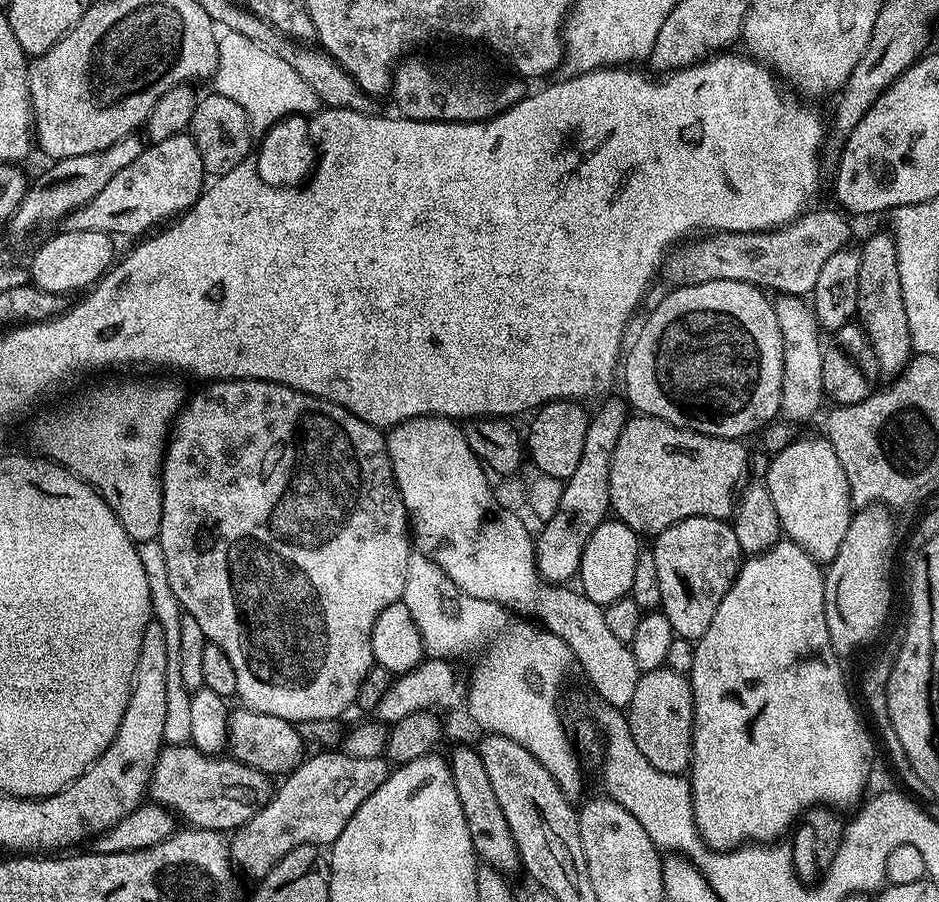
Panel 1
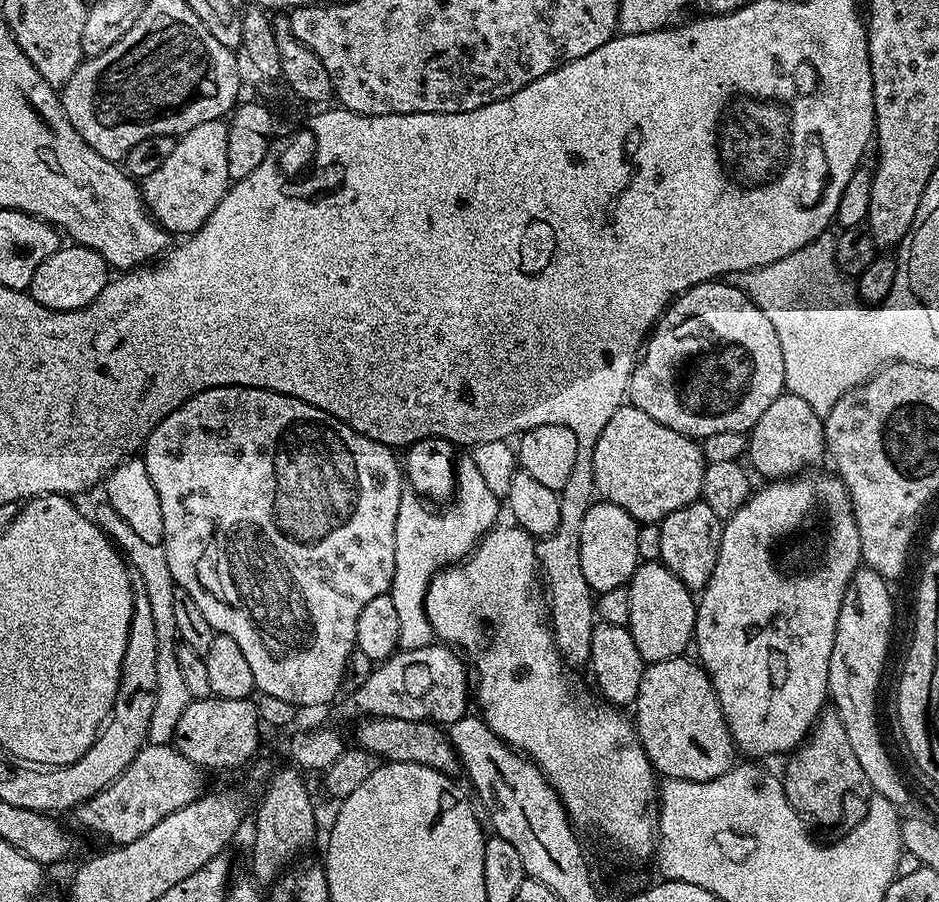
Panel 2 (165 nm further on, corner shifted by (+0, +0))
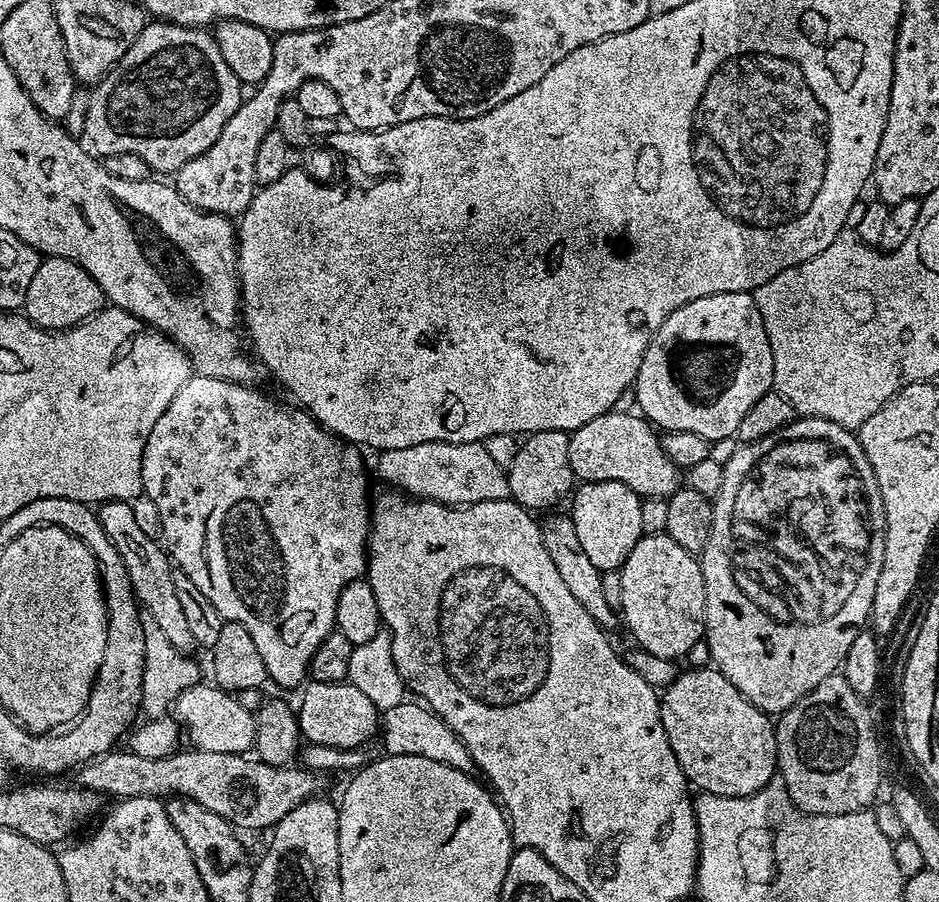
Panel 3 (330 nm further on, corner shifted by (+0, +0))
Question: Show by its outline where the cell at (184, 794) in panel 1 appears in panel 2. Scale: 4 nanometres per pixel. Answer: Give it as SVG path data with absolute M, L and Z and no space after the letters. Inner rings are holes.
M147 743L116 781L74 809L76 824L104 840L112 840L108 842L113 845L129 844L158 826L166 814L174 814L174 810L199 800L204 784L200 776L199 766L172 744Z

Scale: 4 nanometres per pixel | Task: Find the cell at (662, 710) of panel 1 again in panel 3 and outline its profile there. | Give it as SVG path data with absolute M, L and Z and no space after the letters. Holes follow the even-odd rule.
M715 666L689 667L686 671L676 675L660 696L662 726L666 730L670 750L674 750L674 758L678 758L678 766L682 766L689 785L700 792L726 798L752 796L769 784L778 772L776 729L769 713L755 708Z

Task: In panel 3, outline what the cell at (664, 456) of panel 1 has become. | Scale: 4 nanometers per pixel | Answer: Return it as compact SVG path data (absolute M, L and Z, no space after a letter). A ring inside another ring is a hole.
M613 410L586 422L578 430L574 430L568 437L568 450L570 456L570 470L577 481L593 484L594 482L622 482L630 486L642 498L649 496L672 495L682 484L681 469L667 456L661 445L661 437L657 429L644 419L643 415L631 416L628 412Z

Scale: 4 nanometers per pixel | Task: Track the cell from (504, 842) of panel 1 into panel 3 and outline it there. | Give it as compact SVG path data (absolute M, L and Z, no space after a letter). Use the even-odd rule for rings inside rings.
M308 682L303 685L300 694L296 720L300 724L300 735L308 744L360 750L367 740L377 739L382 723L381 713L374 702L370 702L370 698L358 690L358 686L347 682Z

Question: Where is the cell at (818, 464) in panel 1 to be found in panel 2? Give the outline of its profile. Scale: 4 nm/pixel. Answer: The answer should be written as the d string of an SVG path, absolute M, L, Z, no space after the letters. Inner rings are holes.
M787 390L758 418L758 422L747 433L746 460L757 468L769 481L791 478L811 469L815 460L825 459L824 422L804 399Z

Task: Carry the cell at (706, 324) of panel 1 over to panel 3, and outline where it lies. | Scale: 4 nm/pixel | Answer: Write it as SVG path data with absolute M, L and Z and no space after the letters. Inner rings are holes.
M715 292L706 298L694 298L694 302L686 302L658 326L658 330L652 336L652 341L646 346L644 357L640 363L640 369L634 381L634 393L636 392L636 404L645 420L657 429L665 433L685 432L686 434L696 434L709 442L724 442L735 437L738 426L742 423L742 418L773 387L772 383L772 351L766 338L766 330L762 318L756 309L756 297L751 292Z

